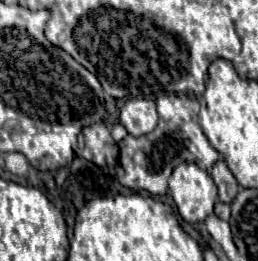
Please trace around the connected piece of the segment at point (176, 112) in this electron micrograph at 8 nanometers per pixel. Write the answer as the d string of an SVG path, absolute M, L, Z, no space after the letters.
M166 93L156 99L158 105L158 127L142 137L126 135L120 145L120 159L116 165L116 177L120 185L134 189L134 191L148 191L150 195L166 195L168 193L168 179L172 171L182 163L194 163L200 169L208 171L220 159L220 153L208 143L206 135L198 125L196 101L182 99L176 93Z

